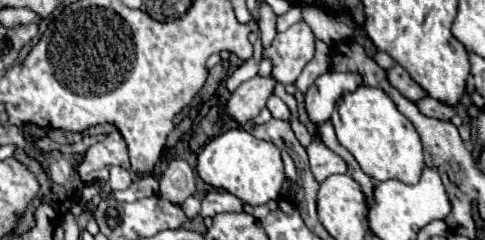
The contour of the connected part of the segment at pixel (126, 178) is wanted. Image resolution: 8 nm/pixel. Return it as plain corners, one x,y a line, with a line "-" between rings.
111,167
111,177
109,177
111,189
127,189
131,183
133,183
131,171
121,169
121,167

